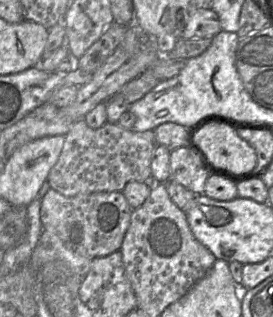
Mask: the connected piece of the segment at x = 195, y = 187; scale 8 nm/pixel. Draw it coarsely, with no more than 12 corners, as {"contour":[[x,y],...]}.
{"contour":[[185,146],[170,152],[170,178],[196,195],[209,175]]}

